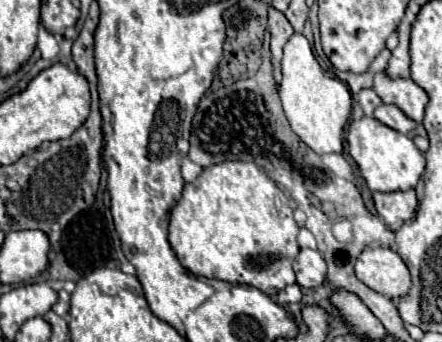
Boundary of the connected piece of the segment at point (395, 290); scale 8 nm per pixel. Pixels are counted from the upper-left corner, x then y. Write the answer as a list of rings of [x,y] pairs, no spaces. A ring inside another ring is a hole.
[[[366,247],[356,261],[356,277],[384,297],[402,297],[410,289],[410,273],[390,247]]]

